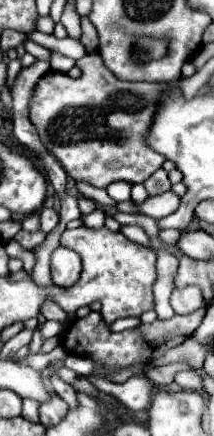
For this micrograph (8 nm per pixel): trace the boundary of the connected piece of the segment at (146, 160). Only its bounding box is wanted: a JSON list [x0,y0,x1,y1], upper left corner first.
[29,53,165,187]

